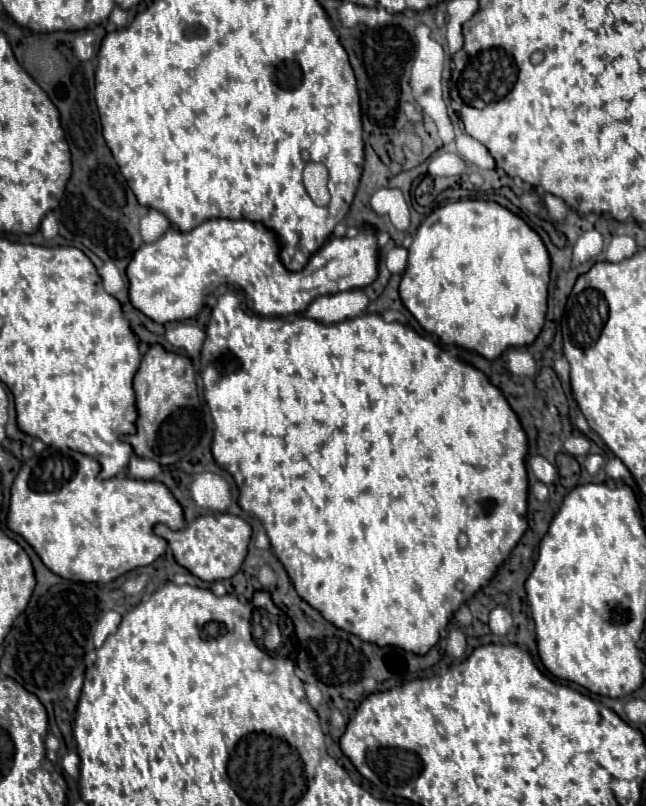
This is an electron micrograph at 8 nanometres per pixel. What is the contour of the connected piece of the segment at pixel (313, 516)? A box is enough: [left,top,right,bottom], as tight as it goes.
[199,289,527,655]

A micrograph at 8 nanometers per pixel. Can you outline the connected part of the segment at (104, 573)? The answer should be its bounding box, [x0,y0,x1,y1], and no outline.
[7,449,185,583]

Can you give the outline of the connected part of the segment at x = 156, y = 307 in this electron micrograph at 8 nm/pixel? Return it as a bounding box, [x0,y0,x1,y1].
[127,219,377,323]

